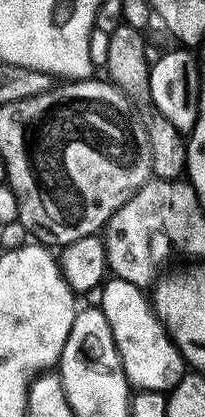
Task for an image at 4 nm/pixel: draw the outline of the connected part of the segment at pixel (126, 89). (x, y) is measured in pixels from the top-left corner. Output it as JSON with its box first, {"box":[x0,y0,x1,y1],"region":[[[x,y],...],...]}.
{"box":[104,23,186,180],"region":[[[121,23],[114,32],[109,33],[107,42],[107,62],[104,71],[109,72],[109,80],[122,93],[124,99],[130,101],[145,124],[147,140],[150,143],[151,158],[153,159],[152,175],[163,180],[178,179],[185,171],[186,137],[153,104],[153,95],[149,85],[149,70],[151,55],[145,49],[146,33],[140,28],[132,28]]]}

